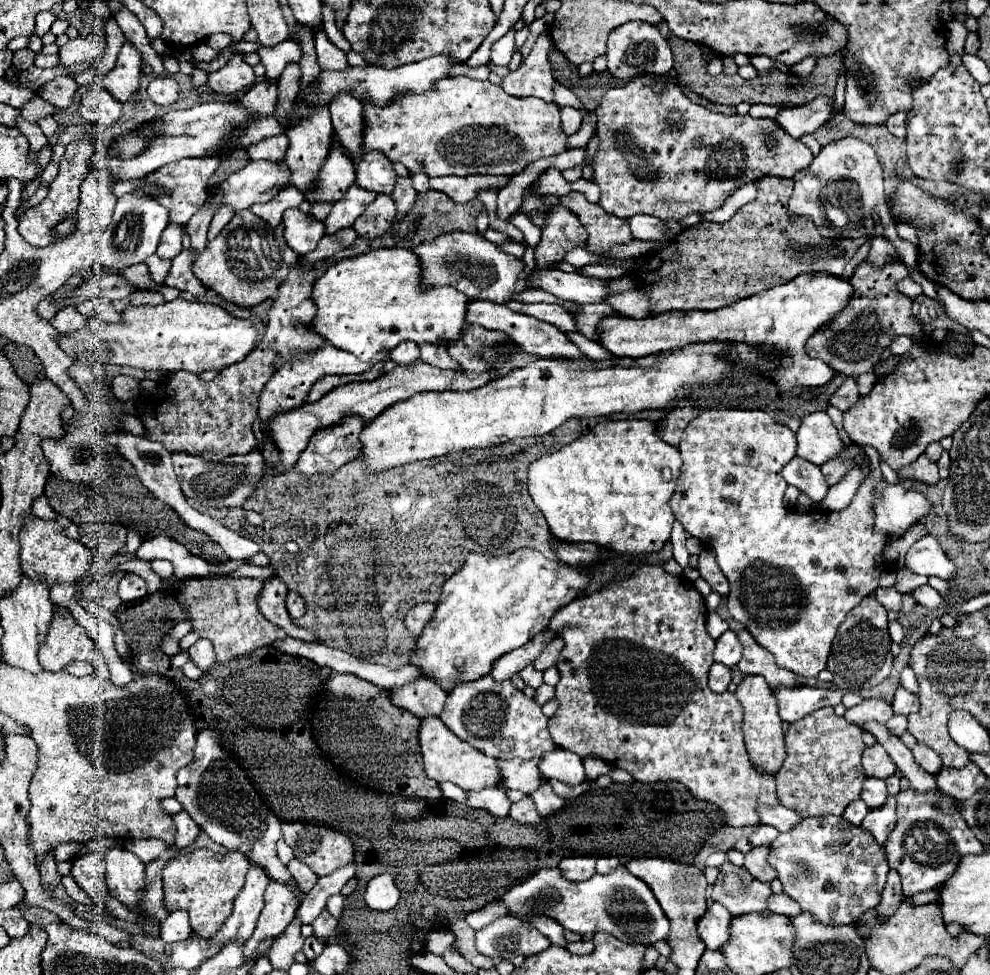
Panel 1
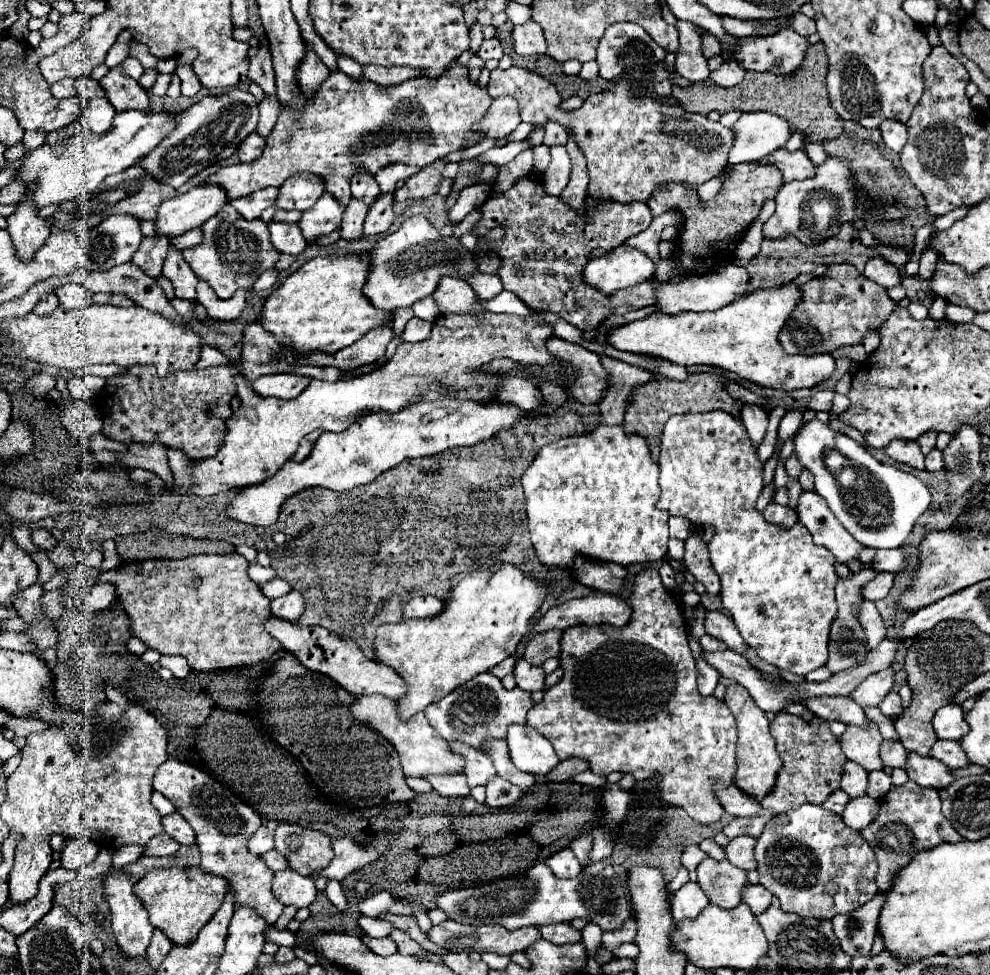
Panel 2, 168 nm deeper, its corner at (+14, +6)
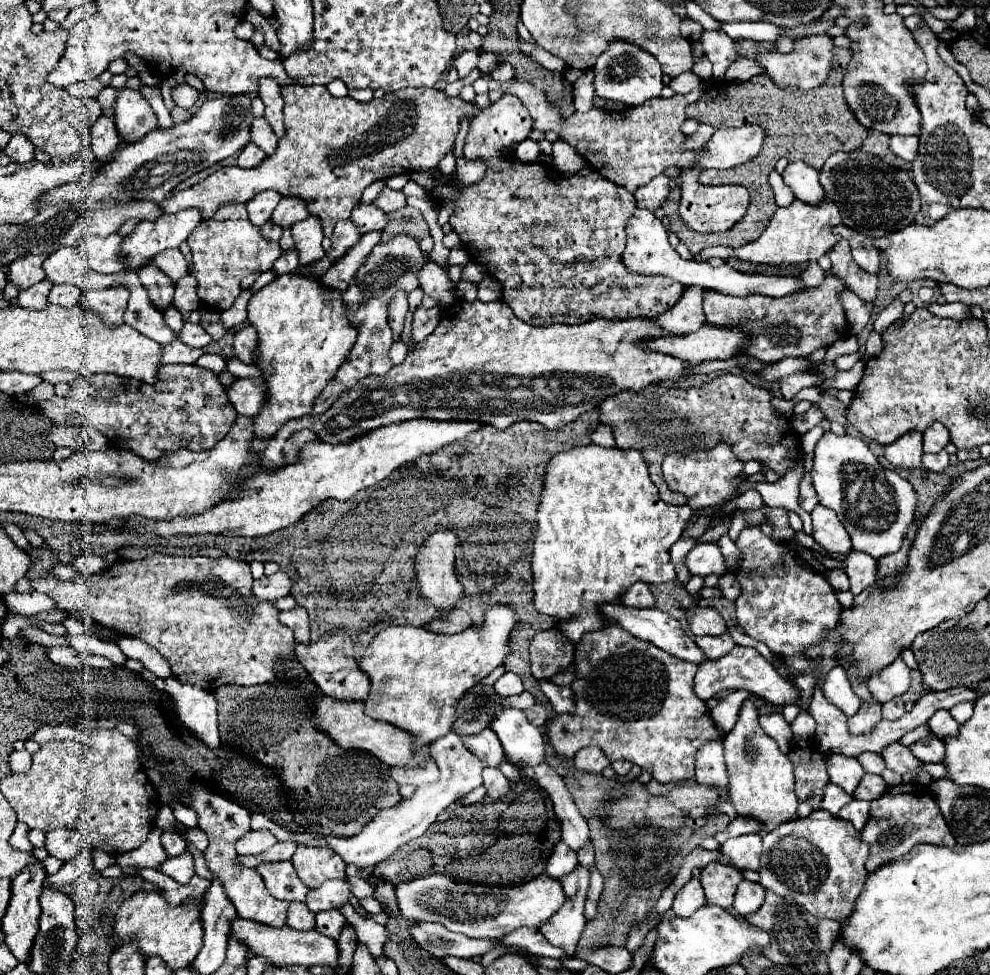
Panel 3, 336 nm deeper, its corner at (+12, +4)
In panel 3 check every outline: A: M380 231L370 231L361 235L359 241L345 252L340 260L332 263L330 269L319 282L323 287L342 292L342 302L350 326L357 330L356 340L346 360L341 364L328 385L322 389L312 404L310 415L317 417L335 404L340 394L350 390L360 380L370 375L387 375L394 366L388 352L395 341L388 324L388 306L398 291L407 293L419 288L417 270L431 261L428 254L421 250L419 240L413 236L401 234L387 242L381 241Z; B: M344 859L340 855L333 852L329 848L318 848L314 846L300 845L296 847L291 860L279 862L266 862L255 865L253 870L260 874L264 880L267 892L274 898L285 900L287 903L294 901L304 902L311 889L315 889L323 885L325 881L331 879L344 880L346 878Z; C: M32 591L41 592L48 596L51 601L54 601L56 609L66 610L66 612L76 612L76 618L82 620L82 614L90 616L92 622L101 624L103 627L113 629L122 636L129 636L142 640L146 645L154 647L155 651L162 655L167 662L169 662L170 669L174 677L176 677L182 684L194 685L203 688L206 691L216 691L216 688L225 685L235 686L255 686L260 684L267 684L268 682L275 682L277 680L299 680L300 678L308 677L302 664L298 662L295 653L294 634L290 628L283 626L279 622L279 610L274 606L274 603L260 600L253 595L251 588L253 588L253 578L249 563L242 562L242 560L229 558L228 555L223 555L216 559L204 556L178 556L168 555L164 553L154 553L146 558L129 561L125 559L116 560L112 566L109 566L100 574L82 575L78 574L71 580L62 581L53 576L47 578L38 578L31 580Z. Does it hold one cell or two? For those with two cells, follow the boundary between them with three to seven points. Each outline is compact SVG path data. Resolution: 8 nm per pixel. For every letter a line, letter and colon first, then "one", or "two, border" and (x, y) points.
A: two, border (380, 240), (370, 250), (365, 261), (353, 273), (352, 282), (343, 293)
B: two, border (291, 860), (297, 877), (310, 889)
C: one

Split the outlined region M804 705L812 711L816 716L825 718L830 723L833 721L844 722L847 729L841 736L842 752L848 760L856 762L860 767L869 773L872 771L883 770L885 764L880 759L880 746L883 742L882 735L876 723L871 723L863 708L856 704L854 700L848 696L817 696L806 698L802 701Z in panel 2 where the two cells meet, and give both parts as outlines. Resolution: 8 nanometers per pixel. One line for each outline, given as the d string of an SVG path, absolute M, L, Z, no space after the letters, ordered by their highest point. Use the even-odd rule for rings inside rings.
M817 696L806 698L804 705L816 716L825 718L830 723L833 721L844 722L846 725L869 727L868 719L863 708L848 696Z
M871 723L865 728L847 725L847 729L841 736L842 752L846 758L851 762L856 762L869 773L883 770L885 767L880 759L882 742L882 735L876 723Z

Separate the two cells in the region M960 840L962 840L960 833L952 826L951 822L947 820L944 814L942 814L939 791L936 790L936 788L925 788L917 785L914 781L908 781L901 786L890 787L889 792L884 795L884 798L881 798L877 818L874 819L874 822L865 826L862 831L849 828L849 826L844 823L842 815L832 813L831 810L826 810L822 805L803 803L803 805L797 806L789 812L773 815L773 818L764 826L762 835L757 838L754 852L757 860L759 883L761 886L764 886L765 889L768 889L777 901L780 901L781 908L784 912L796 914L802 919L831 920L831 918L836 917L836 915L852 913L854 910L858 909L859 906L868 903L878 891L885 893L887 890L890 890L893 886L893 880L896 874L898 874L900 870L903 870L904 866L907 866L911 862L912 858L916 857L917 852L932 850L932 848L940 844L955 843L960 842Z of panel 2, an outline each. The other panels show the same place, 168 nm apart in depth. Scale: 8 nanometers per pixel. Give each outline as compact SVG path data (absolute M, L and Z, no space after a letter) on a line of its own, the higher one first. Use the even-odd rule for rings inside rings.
M914 781L901 786L892 786L881 798L879 814L874 822L861 831L864 841L871 846L878 861L876 884L881 892L893 886L896 874L907 866L917 852L932 850L943 843L960 842L960 833L942 814L941 798L936 788L925 788Z
M803 803L803 805L797 806L789 812L773 815L773 818L764 826L762 835L757 838L754 852L757 860L760 885L768 889L769 892L773 894L773 897L775 897L777 901L780 901L781 908L784 912L796 914L802 919L831 920L831 918L836 917L836 915L852 913L854 910L858 909L859 906L868 903L879 891L878 885L876 884L878 861L871 846L869 846L868 842L864 841L861 831L853 830L844 823L842 815L832 813L831 810L826 810L822 805Z

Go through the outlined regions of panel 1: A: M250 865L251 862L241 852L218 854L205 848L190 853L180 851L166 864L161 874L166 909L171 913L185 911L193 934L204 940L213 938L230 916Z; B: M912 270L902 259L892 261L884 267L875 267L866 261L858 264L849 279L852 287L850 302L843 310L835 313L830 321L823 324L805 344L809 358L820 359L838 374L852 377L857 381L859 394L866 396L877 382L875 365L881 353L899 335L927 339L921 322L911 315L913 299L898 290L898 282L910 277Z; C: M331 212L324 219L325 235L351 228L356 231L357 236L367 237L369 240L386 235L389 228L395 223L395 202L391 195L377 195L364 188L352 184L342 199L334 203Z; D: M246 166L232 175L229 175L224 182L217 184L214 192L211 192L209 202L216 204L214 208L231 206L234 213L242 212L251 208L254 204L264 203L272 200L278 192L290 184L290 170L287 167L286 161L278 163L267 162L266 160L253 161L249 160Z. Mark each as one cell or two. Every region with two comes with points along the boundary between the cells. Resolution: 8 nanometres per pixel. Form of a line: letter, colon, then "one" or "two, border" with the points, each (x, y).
A: one
B: one
C: two, border (377, 195), (357, 216), (352, 226)
D: one

